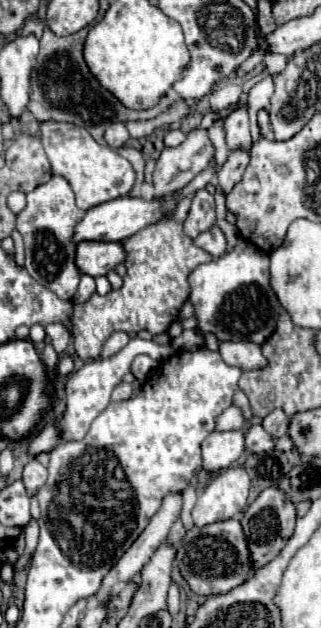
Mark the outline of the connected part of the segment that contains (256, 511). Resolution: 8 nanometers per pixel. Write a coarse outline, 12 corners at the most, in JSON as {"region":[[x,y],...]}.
{"region":[[267,487],[241,525],[255,569],[285,547],[295,529],[295,503]]}

